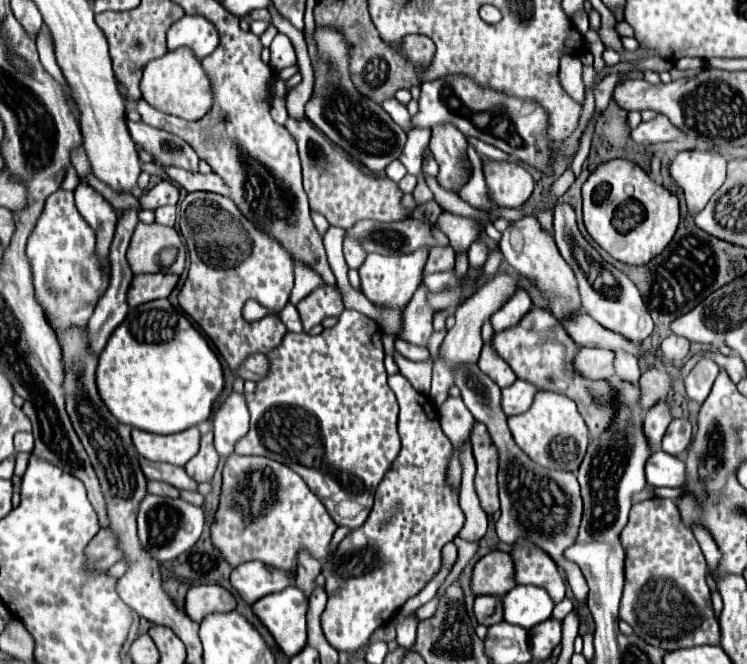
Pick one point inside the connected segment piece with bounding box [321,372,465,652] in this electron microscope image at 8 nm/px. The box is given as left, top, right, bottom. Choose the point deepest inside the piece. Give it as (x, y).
(377, 568)

